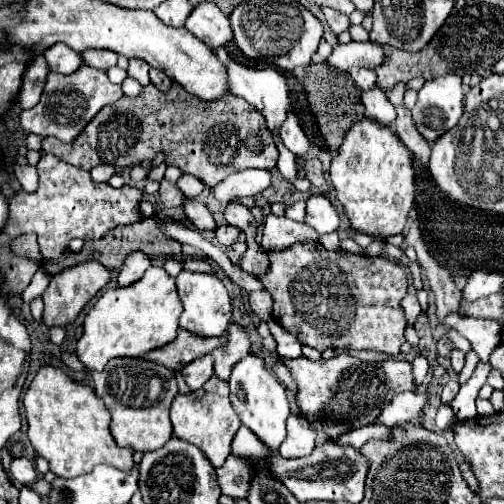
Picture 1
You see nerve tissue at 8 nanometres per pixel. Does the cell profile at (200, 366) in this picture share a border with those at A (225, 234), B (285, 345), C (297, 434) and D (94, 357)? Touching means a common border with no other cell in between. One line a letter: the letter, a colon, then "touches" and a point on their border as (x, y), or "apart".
A: apart
B: apart
C: apart
D: apart

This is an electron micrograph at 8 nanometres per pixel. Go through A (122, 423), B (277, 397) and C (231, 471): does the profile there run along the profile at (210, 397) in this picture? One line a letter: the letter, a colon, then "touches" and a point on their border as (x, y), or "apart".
A: touches (169, 414)
B: touches (231, 404)
C: touches (224, 461)

